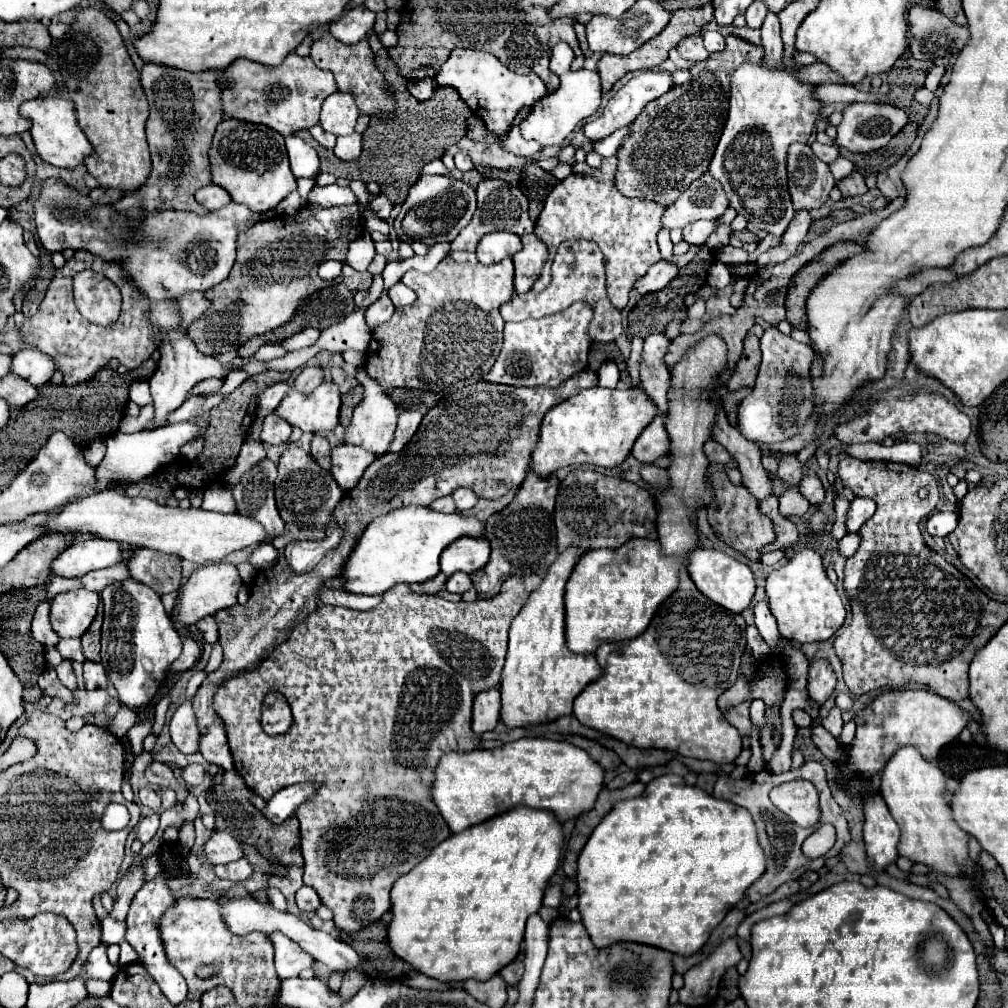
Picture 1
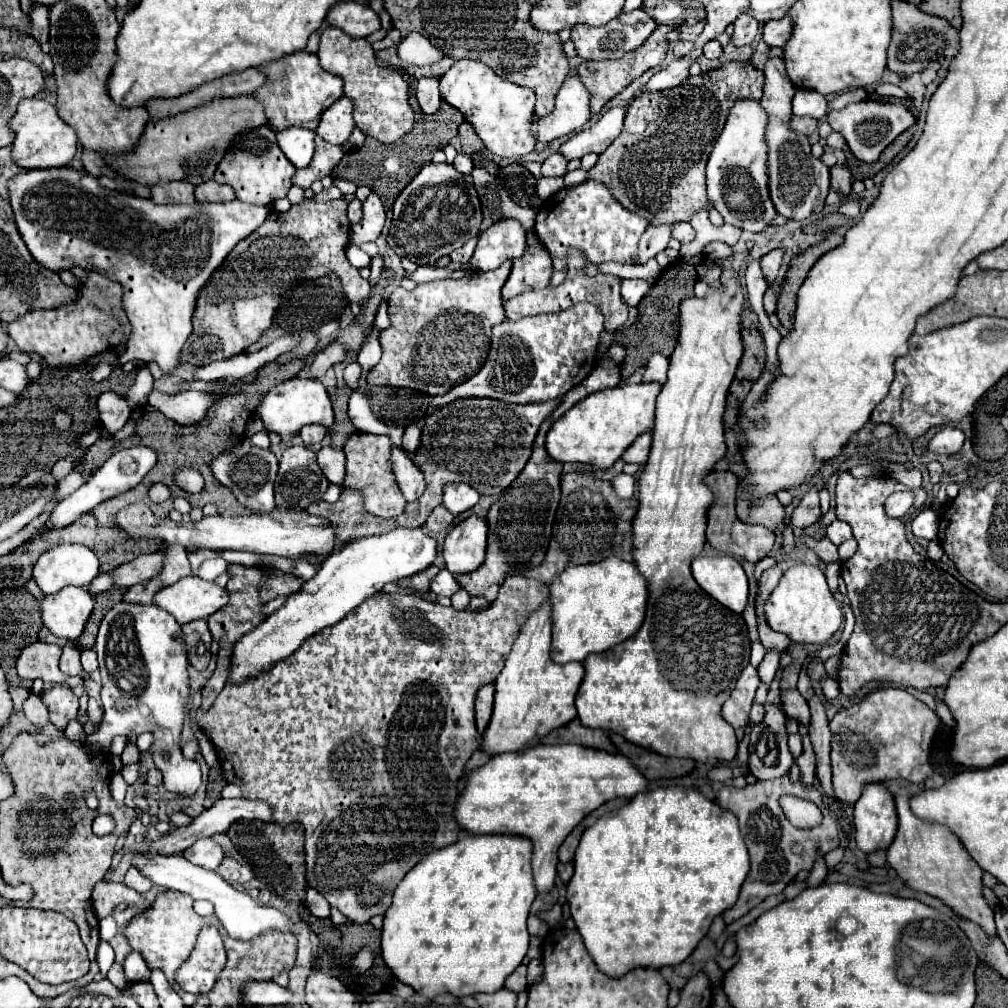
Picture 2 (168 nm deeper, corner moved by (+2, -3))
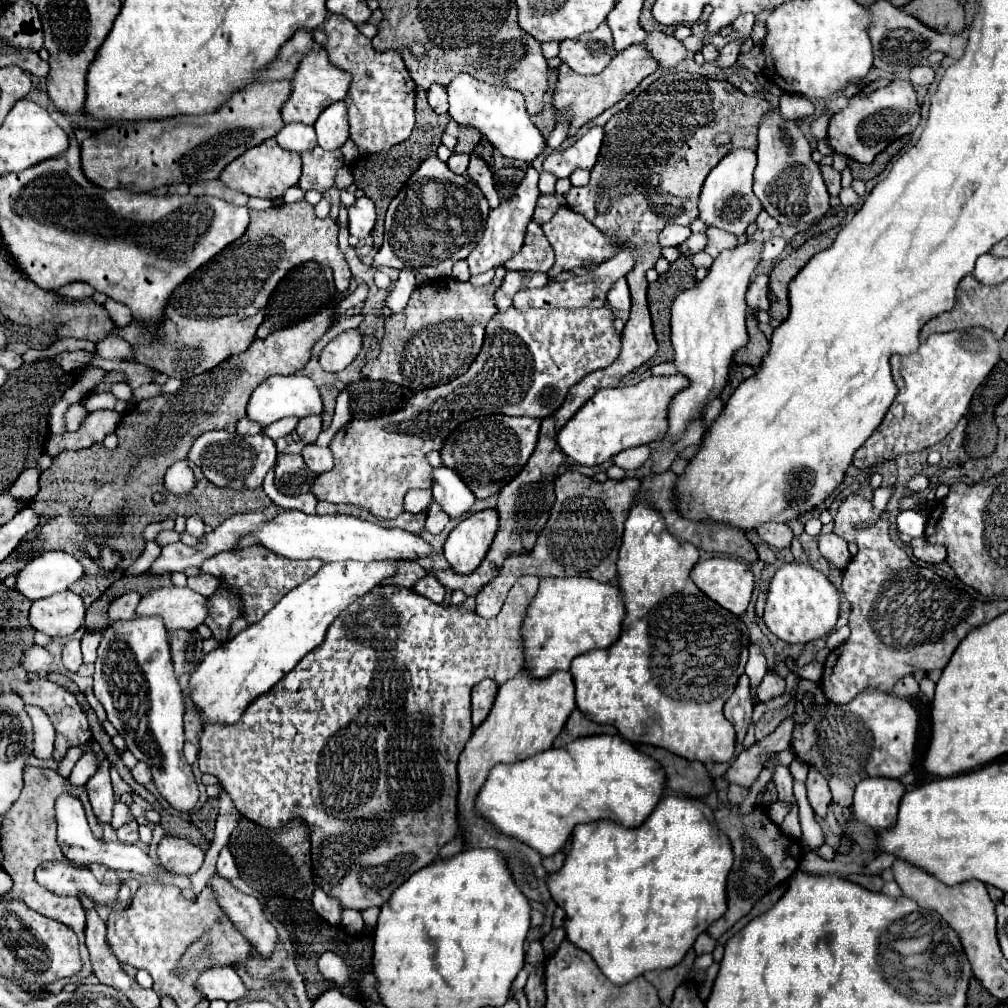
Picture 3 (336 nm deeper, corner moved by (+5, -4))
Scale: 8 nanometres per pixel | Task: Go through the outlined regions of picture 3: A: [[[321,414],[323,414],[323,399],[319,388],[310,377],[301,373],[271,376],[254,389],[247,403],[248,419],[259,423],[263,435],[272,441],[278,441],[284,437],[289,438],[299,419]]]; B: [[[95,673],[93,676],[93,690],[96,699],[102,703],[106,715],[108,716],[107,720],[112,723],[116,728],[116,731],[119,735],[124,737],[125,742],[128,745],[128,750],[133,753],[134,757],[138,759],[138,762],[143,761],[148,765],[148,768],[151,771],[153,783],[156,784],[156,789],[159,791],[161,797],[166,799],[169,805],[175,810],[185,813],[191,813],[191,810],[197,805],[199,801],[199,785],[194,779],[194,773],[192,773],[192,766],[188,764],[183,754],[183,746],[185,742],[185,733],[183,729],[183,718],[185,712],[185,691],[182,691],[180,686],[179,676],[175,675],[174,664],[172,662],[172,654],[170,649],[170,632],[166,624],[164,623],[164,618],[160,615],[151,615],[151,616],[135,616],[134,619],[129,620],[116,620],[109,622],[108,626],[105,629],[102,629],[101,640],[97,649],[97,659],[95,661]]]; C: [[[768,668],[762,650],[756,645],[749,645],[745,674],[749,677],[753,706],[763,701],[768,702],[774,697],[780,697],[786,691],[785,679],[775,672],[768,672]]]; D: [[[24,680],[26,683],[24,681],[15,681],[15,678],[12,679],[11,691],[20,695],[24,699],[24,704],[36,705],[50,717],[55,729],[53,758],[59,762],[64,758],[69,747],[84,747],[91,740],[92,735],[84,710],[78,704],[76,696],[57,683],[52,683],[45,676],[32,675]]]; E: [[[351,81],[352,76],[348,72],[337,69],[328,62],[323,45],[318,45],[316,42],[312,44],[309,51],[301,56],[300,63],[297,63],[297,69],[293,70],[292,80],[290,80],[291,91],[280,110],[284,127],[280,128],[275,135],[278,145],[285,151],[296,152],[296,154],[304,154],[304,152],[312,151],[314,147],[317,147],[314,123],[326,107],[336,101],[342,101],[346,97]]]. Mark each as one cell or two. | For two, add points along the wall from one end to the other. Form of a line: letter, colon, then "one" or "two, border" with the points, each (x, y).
A: two, border (298, 419), (296, 417), (284, 417), (262, 428)
B: one
C: two, border (767, 671), (761, 679), (756, 692), (757, 698), (760, 701)
D: one
E: two, border (284, 124), (297, 121), (312, 126)

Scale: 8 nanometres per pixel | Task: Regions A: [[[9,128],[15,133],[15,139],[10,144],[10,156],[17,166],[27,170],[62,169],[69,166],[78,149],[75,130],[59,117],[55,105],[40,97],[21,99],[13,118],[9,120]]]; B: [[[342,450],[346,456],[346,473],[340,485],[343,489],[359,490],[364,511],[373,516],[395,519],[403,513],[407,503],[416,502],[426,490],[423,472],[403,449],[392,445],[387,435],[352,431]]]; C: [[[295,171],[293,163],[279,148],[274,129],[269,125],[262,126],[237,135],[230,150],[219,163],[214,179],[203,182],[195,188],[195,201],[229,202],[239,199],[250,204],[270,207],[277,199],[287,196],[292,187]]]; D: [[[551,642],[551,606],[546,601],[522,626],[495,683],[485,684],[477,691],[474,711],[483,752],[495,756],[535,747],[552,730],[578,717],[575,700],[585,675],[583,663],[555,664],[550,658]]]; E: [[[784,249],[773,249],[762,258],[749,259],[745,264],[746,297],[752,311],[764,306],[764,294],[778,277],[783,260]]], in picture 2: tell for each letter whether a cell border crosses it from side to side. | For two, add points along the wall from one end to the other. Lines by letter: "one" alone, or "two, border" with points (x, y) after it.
A: one
B: two, border (392, 445), (390, 449), (390, 462), (393, 473), (403, 497), (408, 502)
C: two, border (214, 178), (219, 183), (227, 184), (234, 192), (236, 198)
D: two, border (494, 683), (495, 691), (492, 713), (482, 734)
E: two, border (760, 259), (761, 275), (769, 285)

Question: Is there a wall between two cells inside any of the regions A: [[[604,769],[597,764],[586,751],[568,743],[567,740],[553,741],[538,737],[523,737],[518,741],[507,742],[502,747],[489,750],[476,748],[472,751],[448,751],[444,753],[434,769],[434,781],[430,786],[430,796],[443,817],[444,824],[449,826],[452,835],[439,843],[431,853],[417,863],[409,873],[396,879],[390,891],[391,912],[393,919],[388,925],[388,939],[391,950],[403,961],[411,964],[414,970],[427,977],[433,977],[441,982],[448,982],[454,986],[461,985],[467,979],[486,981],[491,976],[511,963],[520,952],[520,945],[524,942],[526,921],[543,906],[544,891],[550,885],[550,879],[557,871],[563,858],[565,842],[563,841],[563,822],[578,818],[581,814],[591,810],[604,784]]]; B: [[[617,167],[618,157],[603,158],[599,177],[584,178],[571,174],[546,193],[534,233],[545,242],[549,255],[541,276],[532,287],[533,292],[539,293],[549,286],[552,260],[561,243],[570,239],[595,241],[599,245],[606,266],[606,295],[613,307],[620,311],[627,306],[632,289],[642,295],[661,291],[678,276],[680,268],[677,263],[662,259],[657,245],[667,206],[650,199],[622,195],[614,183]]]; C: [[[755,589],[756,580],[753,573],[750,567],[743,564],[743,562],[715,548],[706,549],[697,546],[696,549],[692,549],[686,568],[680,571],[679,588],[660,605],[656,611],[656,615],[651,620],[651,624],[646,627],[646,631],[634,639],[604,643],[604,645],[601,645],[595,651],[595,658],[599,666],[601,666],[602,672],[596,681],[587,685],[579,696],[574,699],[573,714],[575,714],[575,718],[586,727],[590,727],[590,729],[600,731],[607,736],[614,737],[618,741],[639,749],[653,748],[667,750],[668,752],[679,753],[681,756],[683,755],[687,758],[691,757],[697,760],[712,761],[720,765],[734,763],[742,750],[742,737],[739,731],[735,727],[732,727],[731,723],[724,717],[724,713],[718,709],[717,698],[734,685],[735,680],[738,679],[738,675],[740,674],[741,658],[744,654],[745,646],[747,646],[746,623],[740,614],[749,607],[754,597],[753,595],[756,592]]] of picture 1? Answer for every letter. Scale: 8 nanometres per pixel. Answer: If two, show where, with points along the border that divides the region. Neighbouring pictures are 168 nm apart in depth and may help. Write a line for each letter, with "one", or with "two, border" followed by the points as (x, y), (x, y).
A: two, border (562, 822), (550, 810), (531, 808), (520, 804), (452, 834)
B: two, border (661, 259), (644, 273), (635, 283), (635, 287)
C: two, border (686, 568), (689, 578), (702, 594), (725, 609), (739, 614)

